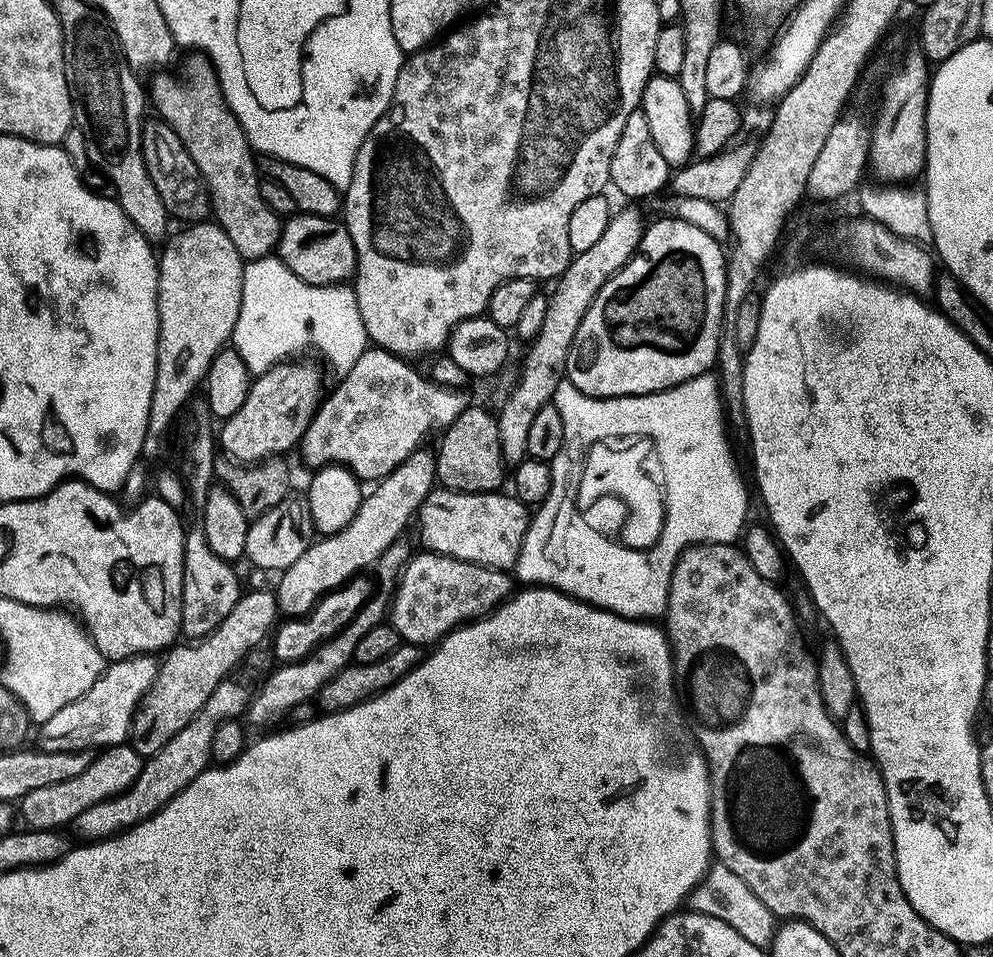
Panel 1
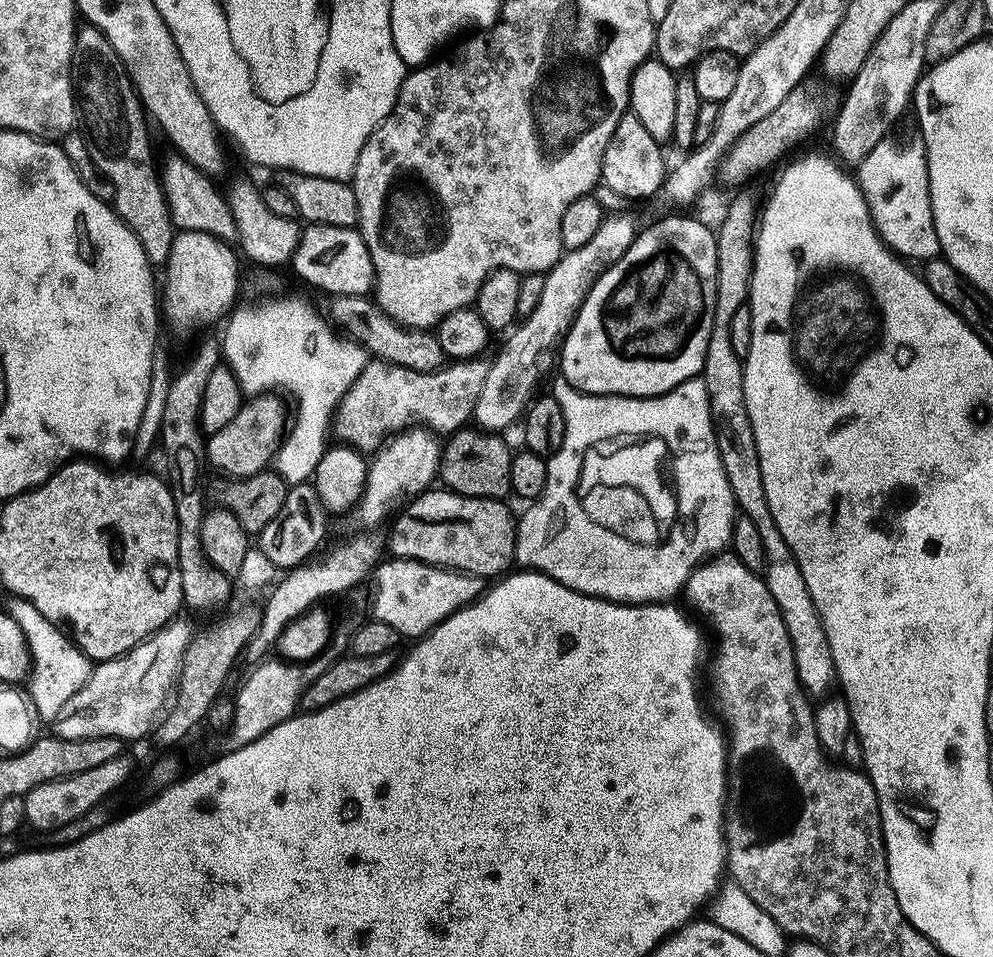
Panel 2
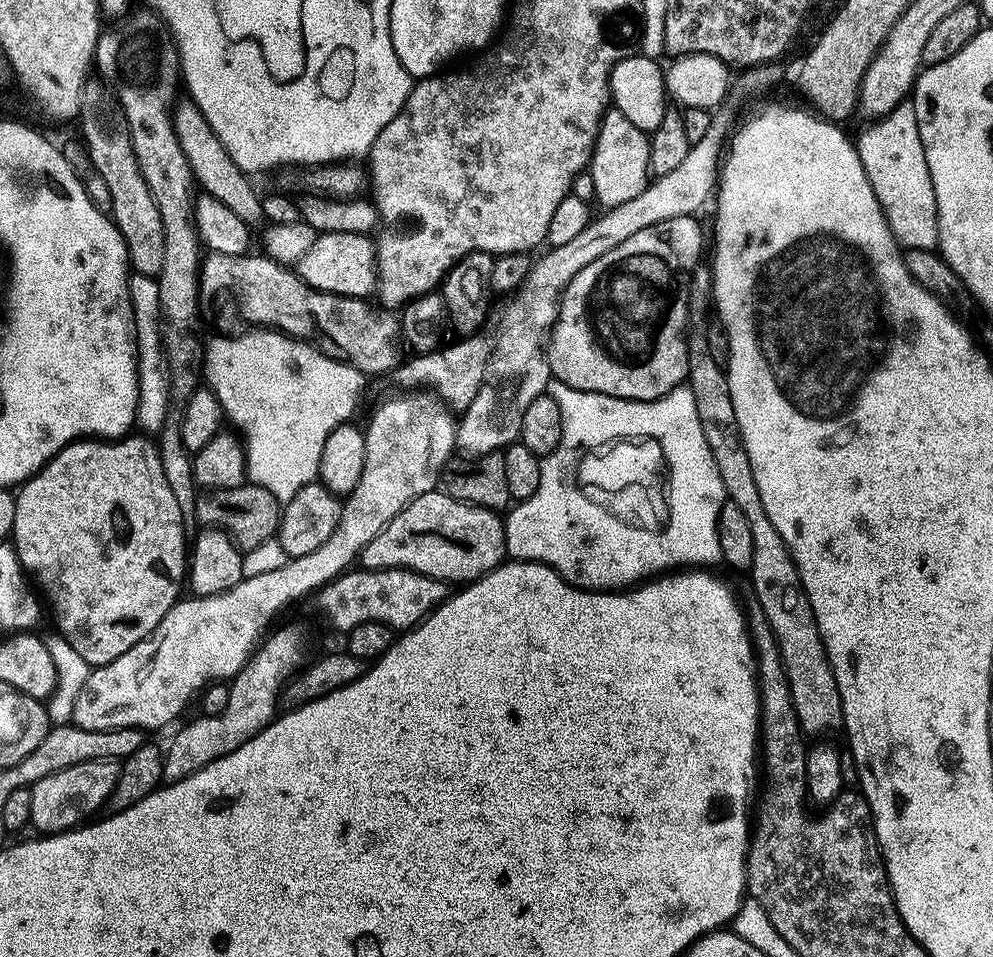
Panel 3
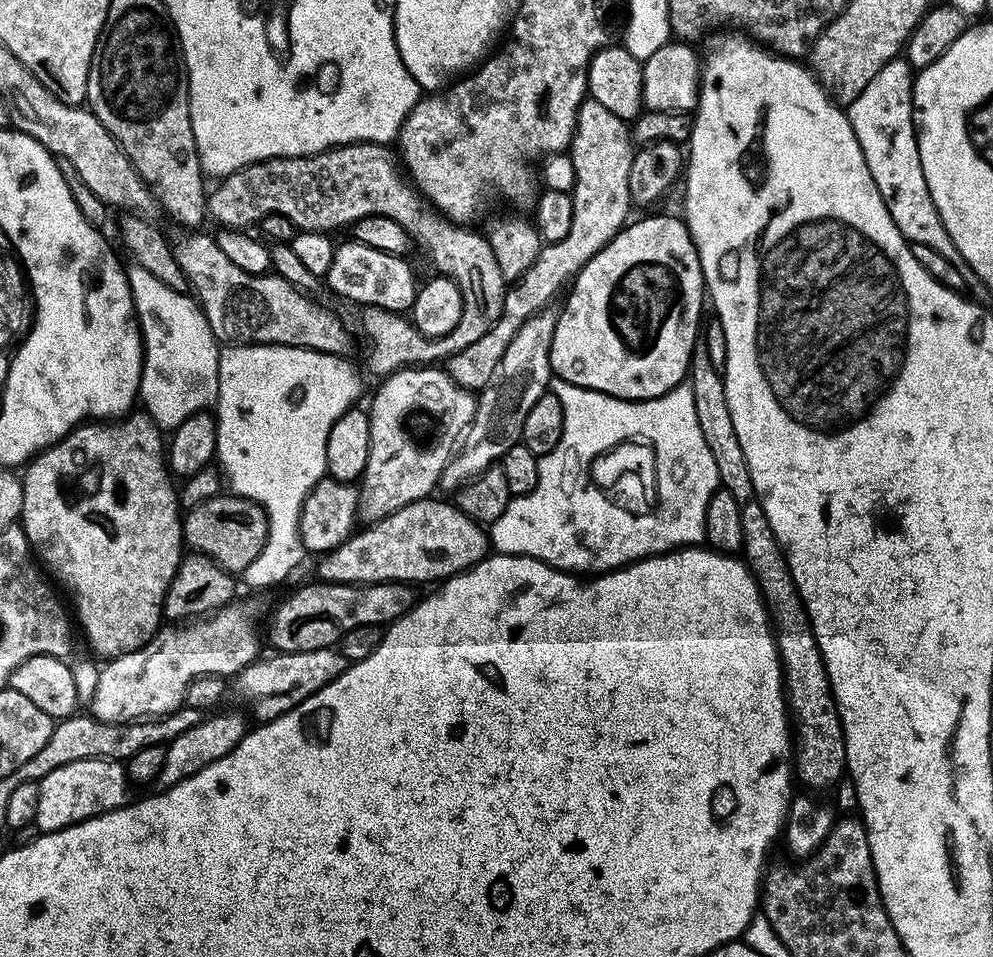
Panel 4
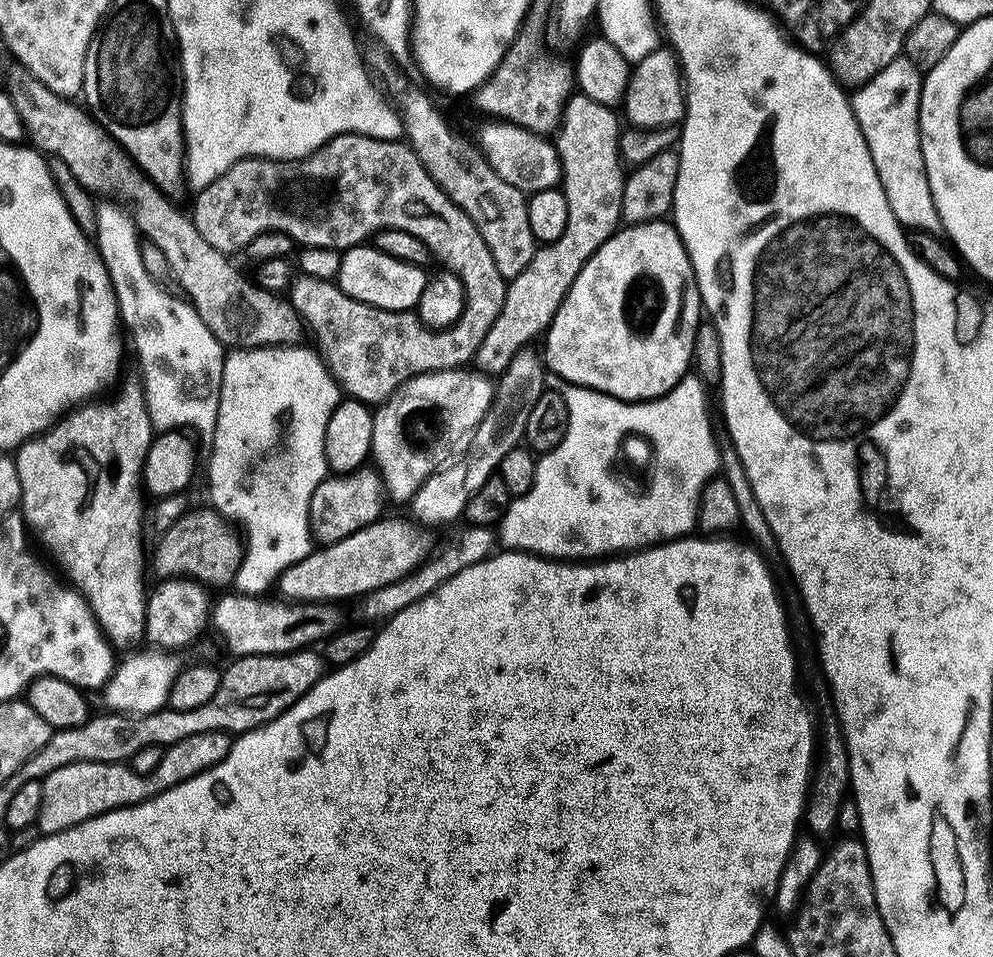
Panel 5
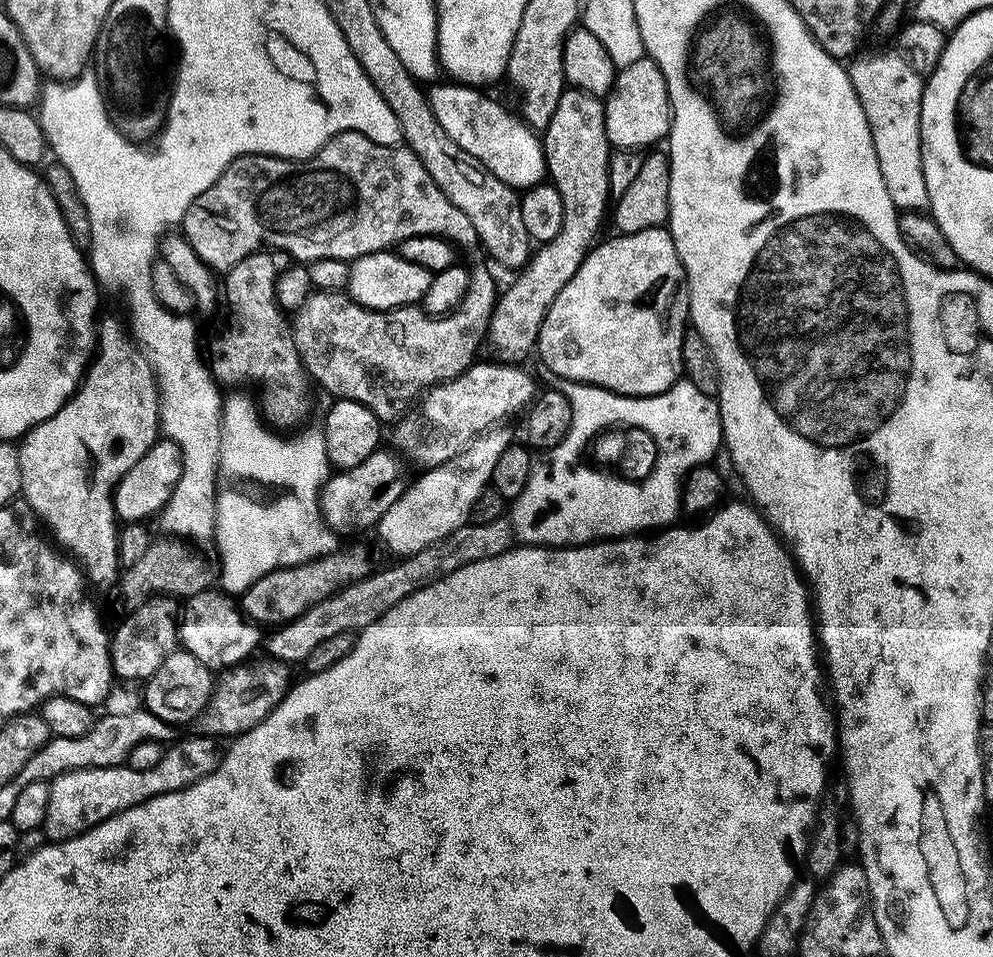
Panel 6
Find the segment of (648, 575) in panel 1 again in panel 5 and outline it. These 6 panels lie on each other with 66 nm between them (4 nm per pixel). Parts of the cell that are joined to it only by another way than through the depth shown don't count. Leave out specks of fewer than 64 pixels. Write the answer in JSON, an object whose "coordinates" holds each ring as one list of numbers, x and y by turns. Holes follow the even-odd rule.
{"coordinates":[[689,374,675,390,658,400,647,402,616,400,613,396,595,392,592,388,579,388,577,384,568,384,562,379,557,379,555,383,554,391,562,394,562,398,566,398,566,406,570,406,570,430,566,434,566,442,562,442,558,450,545,452,539,457,530,494,515,497,498,526,499,543,509,552,527,552,543,556,546,560,595,562,691,537,700,523,702,494,709,482,717,479,722,468,722,448,716,445,712,412,708,409,703,382,695,374],[630,428,636,432,646,432,658,448,656,482,650,494,642,498,626,494,608,474,610,458,614,456,620,438]]}

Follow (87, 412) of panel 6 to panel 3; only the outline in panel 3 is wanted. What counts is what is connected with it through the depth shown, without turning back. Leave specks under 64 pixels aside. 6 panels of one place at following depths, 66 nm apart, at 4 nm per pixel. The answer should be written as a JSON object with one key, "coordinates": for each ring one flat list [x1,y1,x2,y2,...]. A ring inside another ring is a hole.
{"coordinates":[[129,434,122,440,77,440,76,443,66,446,44,467,39,474,19,489,16,496,16,517,12,527,11,543,16,549,20,564,24,571,38,585,41,593,51,588,61,588,64,593,60,596,60,632,59,635,88,663,89,668,95,670,104,668,110,662,122,658,134,646,138,646,158,630,158,626,170,614,170,610,181,599,180,584,185,583,186,569,190,564,190,536,185,531,182,511,178,508,177,499,166,482,166,473,160,457,160,449,155,439,147,435]]}

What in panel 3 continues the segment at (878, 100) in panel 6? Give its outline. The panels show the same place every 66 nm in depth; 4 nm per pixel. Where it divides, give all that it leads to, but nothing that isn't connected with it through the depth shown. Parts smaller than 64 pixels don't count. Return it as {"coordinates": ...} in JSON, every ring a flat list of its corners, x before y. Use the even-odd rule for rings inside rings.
{"coordinates":[[908,102,900,104,888,116,877,119,873,124,876,125,866,129,858,139,858,151,886,222,901,249,917,254,936,252,941,247,938,198,934,178,926,162,915,107]]}

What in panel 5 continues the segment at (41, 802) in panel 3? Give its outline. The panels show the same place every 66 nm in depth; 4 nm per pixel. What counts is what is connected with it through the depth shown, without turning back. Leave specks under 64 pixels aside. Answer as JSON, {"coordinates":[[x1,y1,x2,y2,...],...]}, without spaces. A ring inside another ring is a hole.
{"coordinates":[[82,762,54,770,42,782,42,808,38,823,41,837,56,836,80,824,90,822,99,816,132,808,135,804,149,799,148,780,128,764,99,764]]}

